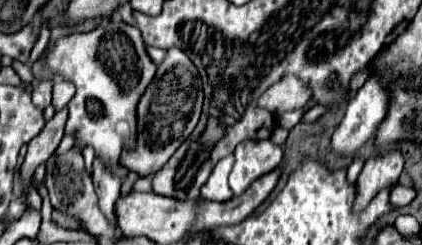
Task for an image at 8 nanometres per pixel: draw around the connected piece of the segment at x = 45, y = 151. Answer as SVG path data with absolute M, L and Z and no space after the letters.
M61 109L61 111L57 111L53 115L51 121L45 123L43 131L35 139L31 139L27 155L23 159L23 165L19 169L19 177L21 177L23 183L29 183L33 179L35 169L41 163L47 163L47 159L53 155L53 151L57 149L57 145L59 145L59 141L63 137L65 121L67 121L67 109Z

